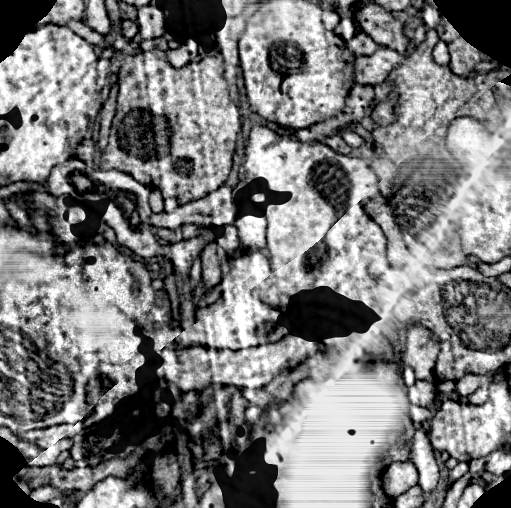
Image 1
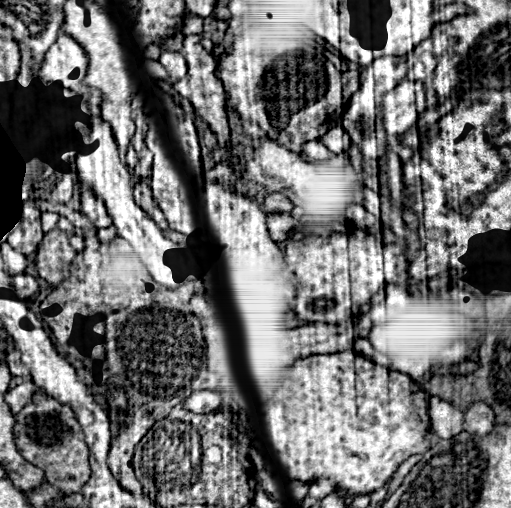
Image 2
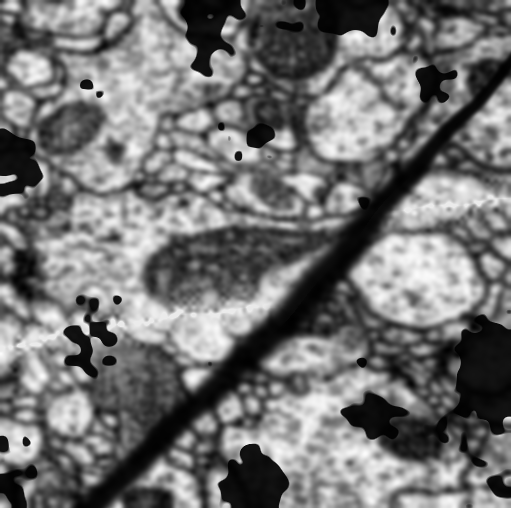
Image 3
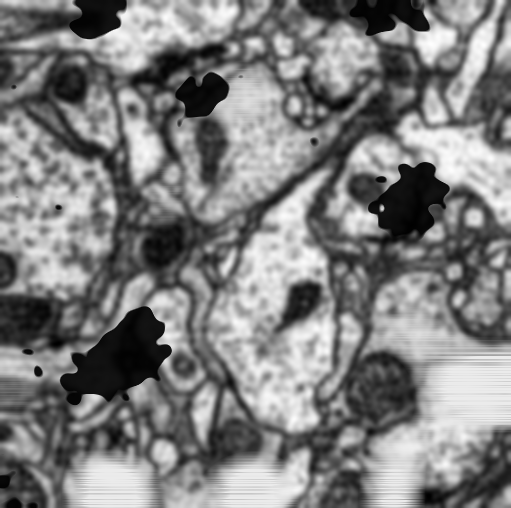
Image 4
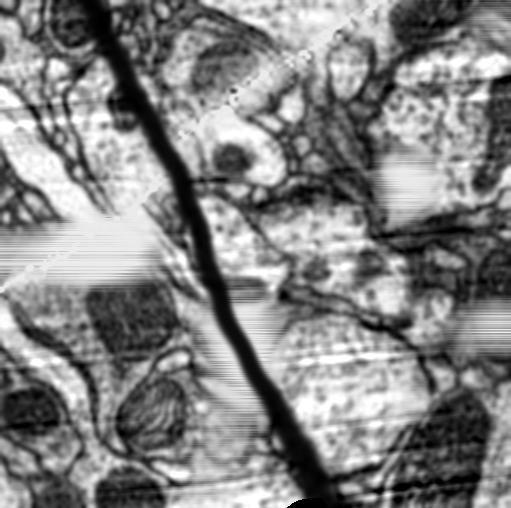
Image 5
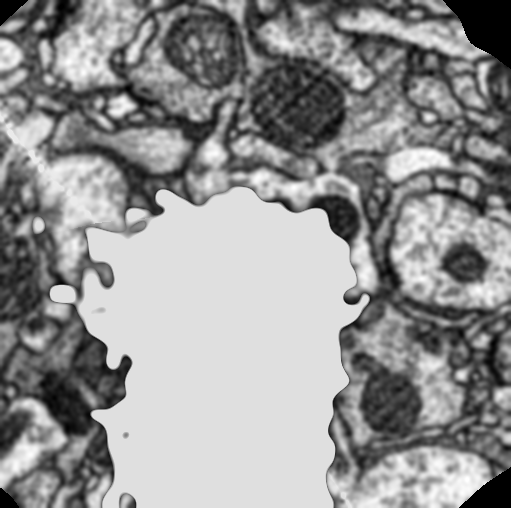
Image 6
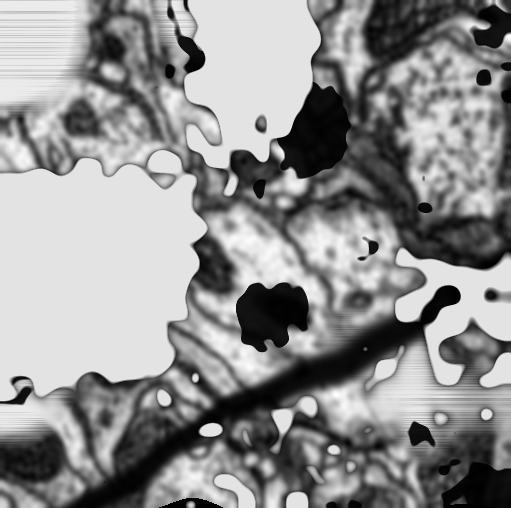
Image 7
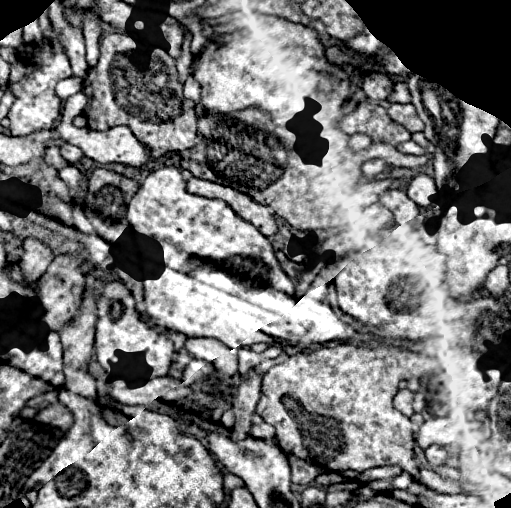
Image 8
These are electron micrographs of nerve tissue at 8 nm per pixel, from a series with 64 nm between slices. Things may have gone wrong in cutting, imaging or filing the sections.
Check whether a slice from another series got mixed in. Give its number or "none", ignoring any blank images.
3

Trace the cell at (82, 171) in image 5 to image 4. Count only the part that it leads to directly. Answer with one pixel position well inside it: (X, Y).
(431, 234)

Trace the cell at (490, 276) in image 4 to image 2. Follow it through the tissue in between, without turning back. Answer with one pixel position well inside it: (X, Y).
(55, 256)

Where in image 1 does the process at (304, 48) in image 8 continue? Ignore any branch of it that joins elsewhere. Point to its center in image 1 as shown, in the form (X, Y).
(496, 206)

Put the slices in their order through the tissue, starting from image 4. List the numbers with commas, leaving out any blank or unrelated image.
4, 8, 1, 6, 2, 5, 7

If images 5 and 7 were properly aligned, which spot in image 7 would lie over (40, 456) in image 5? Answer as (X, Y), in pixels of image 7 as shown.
(44, 497)

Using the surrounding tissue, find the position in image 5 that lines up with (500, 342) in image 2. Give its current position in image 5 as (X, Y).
(480, 290)

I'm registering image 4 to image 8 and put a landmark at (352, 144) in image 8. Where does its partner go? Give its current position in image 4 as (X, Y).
(460, 301)

